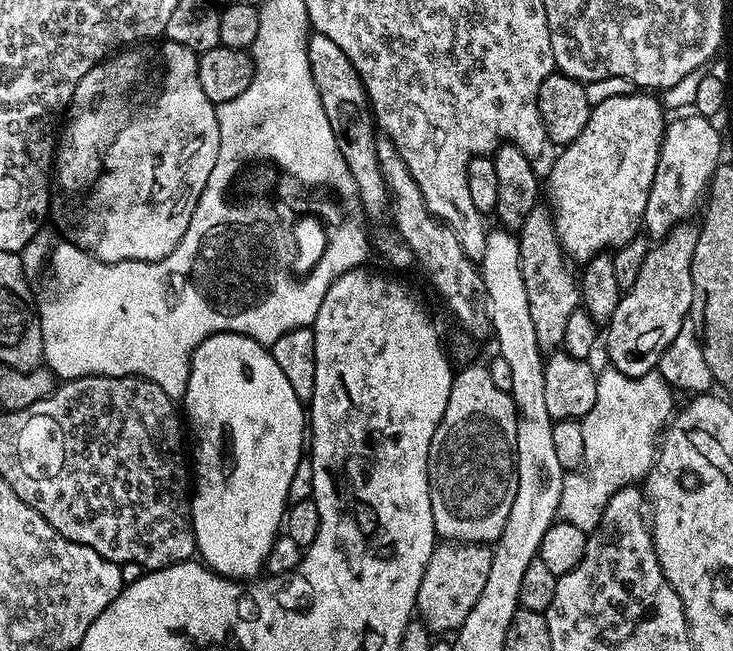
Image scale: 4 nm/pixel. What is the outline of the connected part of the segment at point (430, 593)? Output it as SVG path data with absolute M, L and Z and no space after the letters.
M441 543L433 550L430 562L422 574L422 586L418 586L416 612L419 619L433 633L455 633L462 622L466 622L466 614L474 610L474 602L478 602L482 589L486 587L491 561L492 548L487 544Z

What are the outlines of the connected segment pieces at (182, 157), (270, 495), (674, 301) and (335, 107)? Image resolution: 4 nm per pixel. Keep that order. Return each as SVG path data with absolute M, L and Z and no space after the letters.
M170 39L136 46L128 51L120 50L93 66L90 74L86 74L74 90L72 103L68 105L66 113L67 120L62 128L62 139L54 157L54 199L50 204L50 216L53 221L56 219L55 227L71 244L77 244L82 251L89 252L102 262L113 264L127 260L166 258L166 254L170 254L170 250L174 250L174 246L182 242L182 234L186 234L190 226L190 218L198 206L198 198L202 198L202 190L206 190L206 182L210 182L210 170L214 170L214 162L218 162L220 149L216 105L206 98L198 80L197 57L197 53L186 46L178 46Z
M219 332L203 340L194 350L190 378L186 382L186 394L182 401L182 412L186 417L190 432L190 427L192 427L192 432L196 435L196 468L194 464L194 487L191 489L190 499L192 501L192 529L199 559L220 576L227 576L230 580L241 582L251 581L265 571L268 555L272 553L274 542L282 532L286 509L290 503L288 491L294 474L302 462L303 456L300 455L303 452L305 455L306 452L305 405L298 398L298 394L294 394L289 380L282 375L282 369L278 367L278 362L274 362L271 351L265 345L254 342L254 338L246 338L242 334Z
M695 223L679 224L672 233L663 240L653 243L646 254L646 262L642 262L642 270L638 270L638 279L620 297L618 308L612 319L606 324L608 329L608 360L611 367L617 368L627 376L644 376L647 372L657 371L660 359L665 350L674 342L678 330L689 319L688 311L693 311L697 303L692 281L692 259L694 246L698 246L699 227Z
M313 31L308 37L308 57L310 58L310 74L314 78L314 86L318 86L318 98L322 98L322 110L326 110L326 118L330 118L330 130L334 130L334 142L338 142L338 150L342 150L342 158L346 158L346 166L356 183L356 196L360 204L372 216L380 216L389 211L388 187L382 174L382 166L378 162L378 127L374 121L368 92L360 80L358 70L342 54L342 49L326 34Z

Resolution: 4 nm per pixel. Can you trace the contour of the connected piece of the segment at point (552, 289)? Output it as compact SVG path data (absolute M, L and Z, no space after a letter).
M538 202L530 214L526 214L526 222L518 229L518 239L522 282L526 282L526 299L530 302L530 319L534 321L534 334L538 336L541 353L548 354L563 345L570 314L581 307L578 276L576 272L572 273L573 265L560 244L552 208Z

